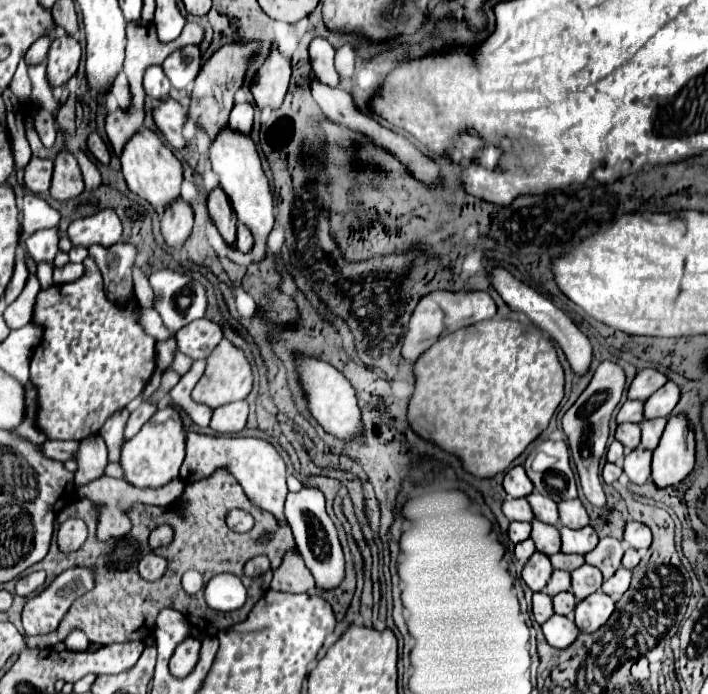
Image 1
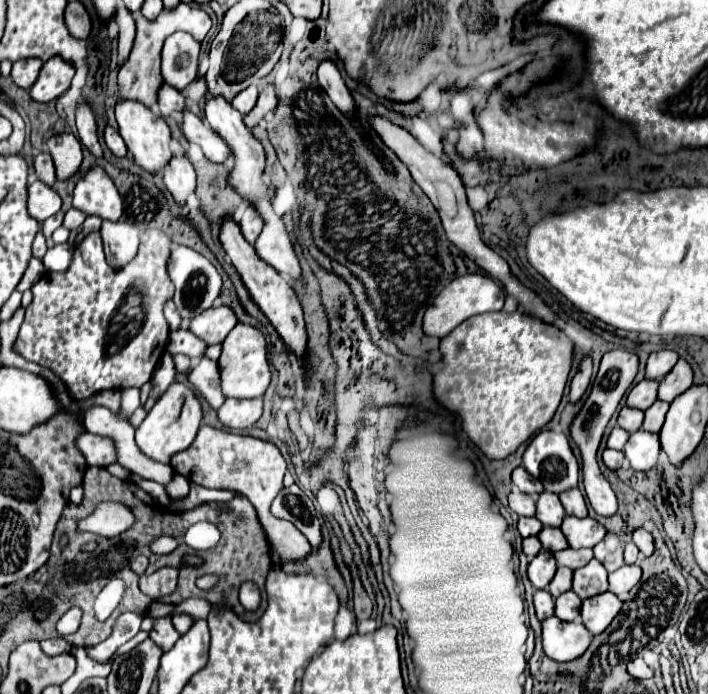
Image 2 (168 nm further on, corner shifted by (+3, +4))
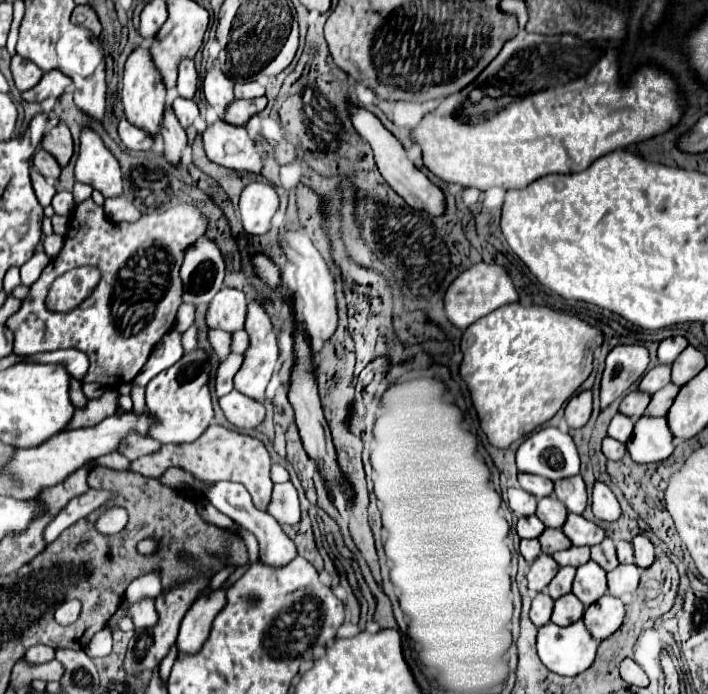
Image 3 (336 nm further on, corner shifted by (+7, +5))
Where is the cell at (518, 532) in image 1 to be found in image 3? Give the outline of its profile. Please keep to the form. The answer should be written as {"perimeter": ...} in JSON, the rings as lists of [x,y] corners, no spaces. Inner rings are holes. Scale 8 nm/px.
{"perimeter":[[[525,516],[517,522],[517,534],[519,538],[537,538],[545,530],[543,522],[537,516]]]}

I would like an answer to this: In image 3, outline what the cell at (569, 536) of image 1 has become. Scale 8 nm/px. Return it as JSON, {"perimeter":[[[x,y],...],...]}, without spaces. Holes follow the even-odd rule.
{"perimeter":[[[575,514],[567,516],[567,522],[563,524],[563,532],[573,546],[593,546],[605,538],[605,532],[595,522]]]}

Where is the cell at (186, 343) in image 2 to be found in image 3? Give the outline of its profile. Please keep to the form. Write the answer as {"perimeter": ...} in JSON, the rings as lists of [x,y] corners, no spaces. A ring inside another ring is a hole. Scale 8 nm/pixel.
{"perimeter":[[[209,330],[207,332],[207,342],[211,344],[211,350],[215,352],[217,358],[225,358],[229,354],[231,334],[223,332],[223,330]]]}

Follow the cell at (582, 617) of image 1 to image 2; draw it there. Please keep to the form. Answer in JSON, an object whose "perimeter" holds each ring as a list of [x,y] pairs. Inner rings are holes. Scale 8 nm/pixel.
{"perimeter":[[[601,593],[587,601],[581,607],[581,619],[591,635],[599,635],[609,627],[609,623],[617,617],[623,603],[613,593]]]}

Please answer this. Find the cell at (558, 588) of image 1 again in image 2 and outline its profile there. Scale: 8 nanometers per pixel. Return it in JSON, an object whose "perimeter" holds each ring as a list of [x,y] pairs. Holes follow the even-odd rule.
{"perimeter":[[[559,567],[547,589],[553,597],[559,597],[561,593],[571,589],[571,581],[573,581],[573,571],[569,567]]]}

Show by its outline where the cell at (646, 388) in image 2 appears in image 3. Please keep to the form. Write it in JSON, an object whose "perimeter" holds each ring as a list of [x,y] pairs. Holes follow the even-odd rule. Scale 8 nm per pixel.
{"perimeter":[[[659,364],[659,366],[651,368],[651,370],[641,378],[637,390],[639,390],[639,392],[645,392],[645,394],[655,394],[659,388],[663,388],[665,384],[669,384],[669,380],[671,380],[671,366]]]}

